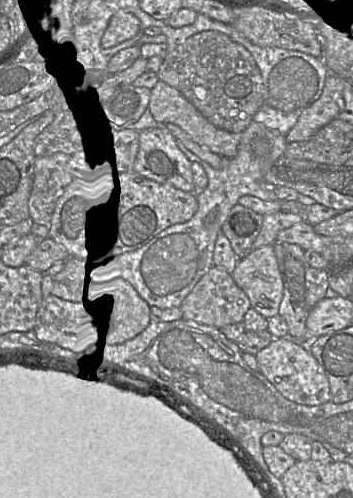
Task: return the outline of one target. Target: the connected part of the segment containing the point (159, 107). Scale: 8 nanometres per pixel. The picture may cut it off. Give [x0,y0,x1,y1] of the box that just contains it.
[147,80,241,158]

